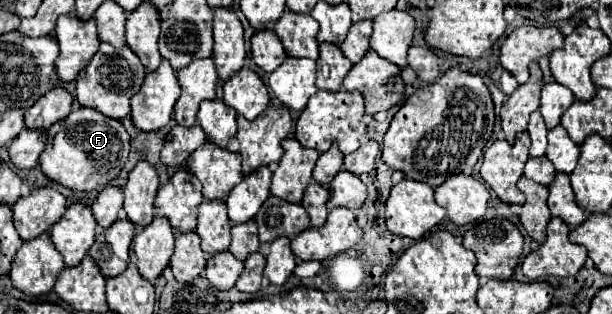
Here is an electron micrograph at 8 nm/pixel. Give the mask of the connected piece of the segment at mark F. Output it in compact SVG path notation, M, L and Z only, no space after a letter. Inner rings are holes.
M80 107L78 111L72 111L64 121L58 121L48 129L48 143L44 153L40 155L40 169L50 181L72 191L102 189L112 181L112 177L120 175L128 159L128 151L130 135L120 121ZM88 177L94 177L92 189L88 189Z

